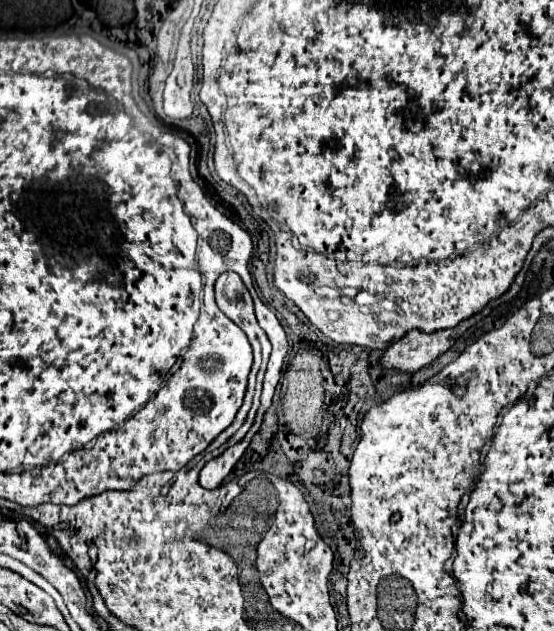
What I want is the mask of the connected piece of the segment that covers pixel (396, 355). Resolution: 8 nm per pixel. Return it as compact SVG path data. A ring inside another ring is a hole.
M410 330L394 346L390 346L380 358L382 368L396 368L404 372L414 372L428 366L440 354L444 354L454 344L454 330L438 330L434 334L422 334L420 330Z

